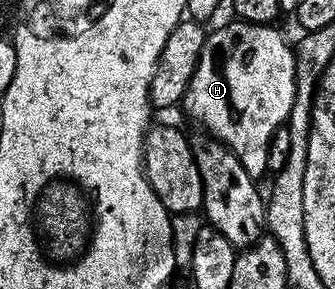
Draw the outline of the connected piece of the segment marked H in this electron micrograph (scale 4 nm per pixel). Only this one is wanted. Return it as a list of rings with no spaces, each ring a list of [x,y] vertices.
[[[231,20],[228,26],[220,30],[212,29],[201,48],[197,72],[193,72],[193,80],[181,103],[182,109],[187,109],[188,116],[200,122],[206,133],[220,138],[239,157],[245,172],[256,180],[268,173],[269,144],[273,140],[273,132],[285,125],[295,99],[295,51],[292,43],[287,43],[275,29],[274,25],[258,26],[242,20]]]

